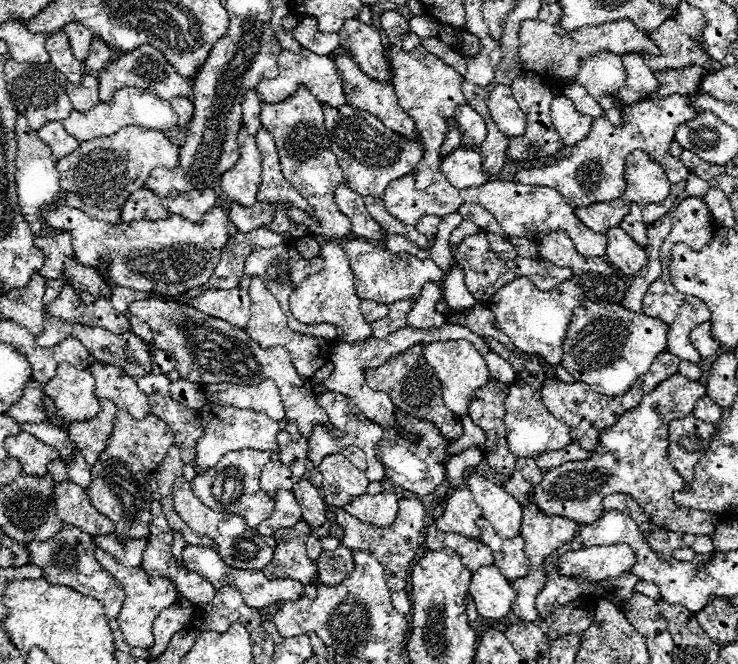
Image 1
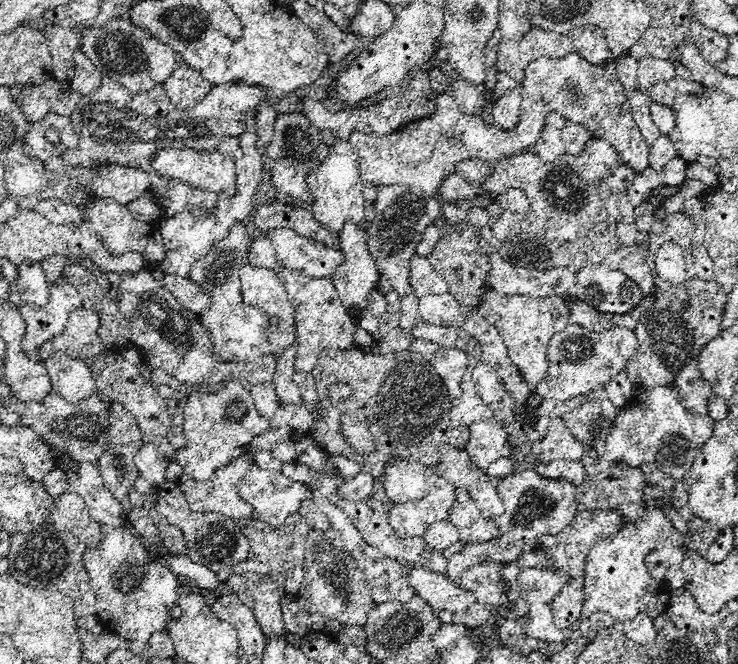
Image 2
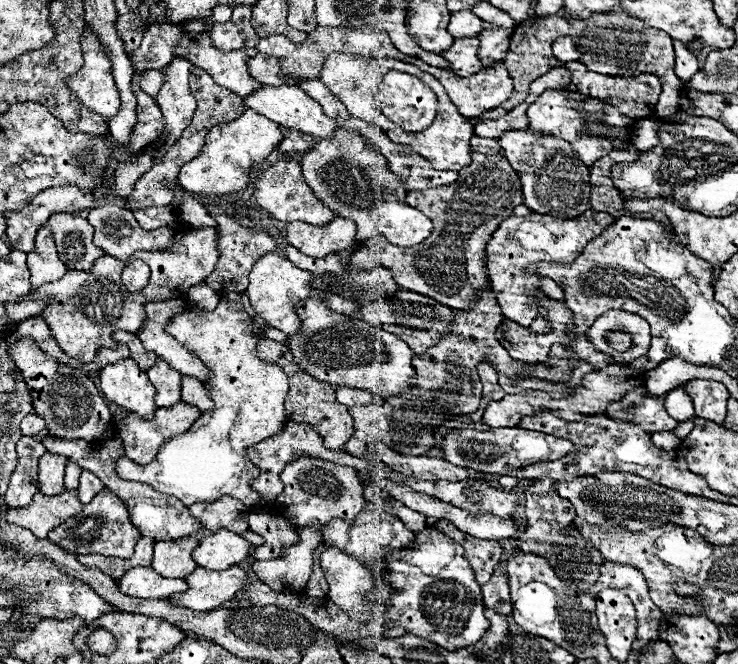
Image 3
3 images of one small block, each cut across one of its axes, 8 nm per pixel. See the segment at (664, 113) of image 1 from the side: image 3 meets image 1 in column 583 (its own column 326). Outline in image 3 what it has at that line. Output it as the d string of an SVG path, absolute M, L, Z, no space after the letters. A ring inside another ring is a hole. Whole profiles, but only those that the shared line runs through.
M344 128L336 130L332 142L316 138L316 146L304 154L302 174L316 198L332 212L352 218L358 226L356 240L364 242L378 234L386 236L396 246L414 246L424 242L432 232L432 222L420 210L406 204L404 180L390 172L384 156L376 154L360 134L350 134Z

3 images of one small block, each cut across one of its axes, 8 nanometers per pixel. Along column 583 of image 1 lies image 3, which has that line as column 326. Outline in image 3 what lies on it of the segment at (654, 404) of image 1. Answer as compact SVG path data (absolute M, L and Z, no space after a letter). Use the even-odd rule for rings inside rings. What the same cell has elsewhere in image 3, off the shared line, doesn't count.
M298 458L290 466L286 466L280 474L282 482L288 490L284 490L276 500L282 516L286 516L292 524L328 524L334 518L342 518L344 522L354 522L356 516L364 510L364 484L356 476L356 470L350 466L340 466L326 460L314 458Z

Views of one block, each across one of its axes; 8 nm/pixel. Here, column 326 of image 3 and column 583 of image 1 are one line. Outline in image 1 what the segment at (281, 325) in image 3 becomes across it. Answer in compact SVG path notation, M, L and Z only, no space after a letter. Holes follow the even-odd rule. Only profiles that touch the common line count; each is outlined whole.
M516 278L508 282L504 288L500 288L488 302L488 310L492 310L500 330L508 334L512 344L526 354L542 356L552 366L560 364L562 360L562 340L566 336L572 310L584 302L584 292L578 288L576 280L562 282L558 288L550 292L540 292L528 278Z

